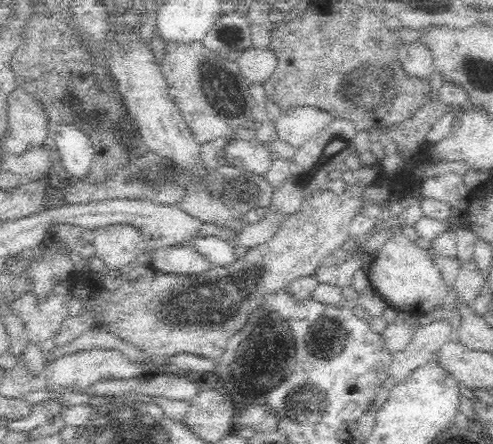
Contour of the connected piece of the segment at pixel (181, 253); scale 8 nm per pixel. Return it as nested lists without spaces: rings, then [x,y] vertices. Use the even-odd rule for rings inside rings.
[[[191,245],[163,247],[154,252],[153,270],[164,274],[203,275],[210,266],[209,260],[203,258]]]

